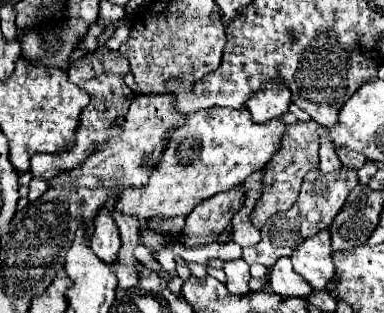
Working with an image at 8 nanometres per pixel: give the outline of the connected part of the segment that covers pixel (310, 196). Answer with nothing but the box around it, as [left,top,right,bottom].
[242,168,358,268]

